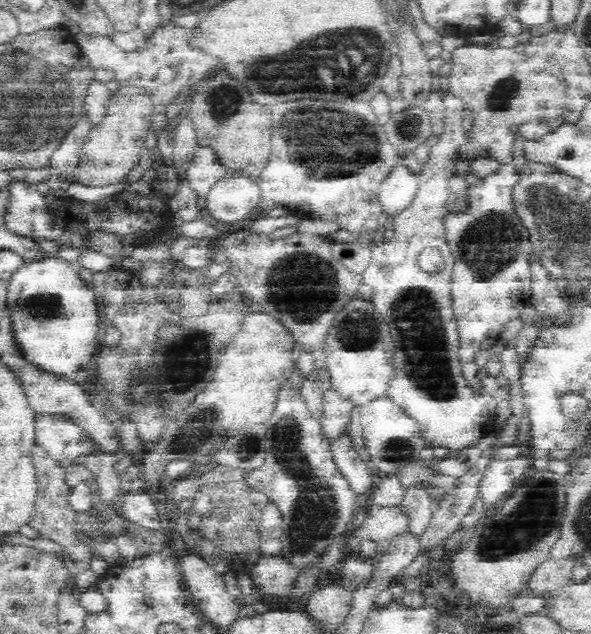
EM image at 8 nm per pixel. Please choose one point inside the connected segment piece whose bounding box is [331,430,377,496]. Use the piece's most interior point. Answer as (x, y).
(360, 476)

